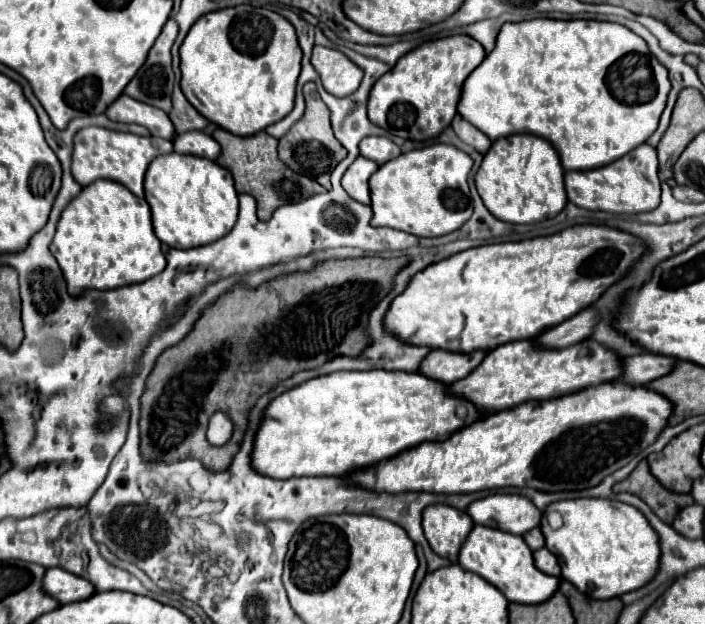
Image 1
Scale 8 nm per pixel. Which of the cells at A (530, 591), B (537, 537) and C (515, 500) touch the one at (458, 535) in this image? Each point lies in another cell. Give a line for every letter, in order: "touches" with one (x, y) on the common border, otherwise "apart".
A: touches (463, 543)
B: apart
C: touches (470, 517)

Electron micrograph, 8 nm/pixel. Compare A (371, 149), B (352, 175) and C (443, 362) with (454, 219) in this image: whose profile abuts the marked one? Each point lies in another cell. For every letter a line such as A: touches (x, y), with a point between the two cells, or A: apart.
A: touches (390, 159)
B: touches (369, 185)
C: apart

